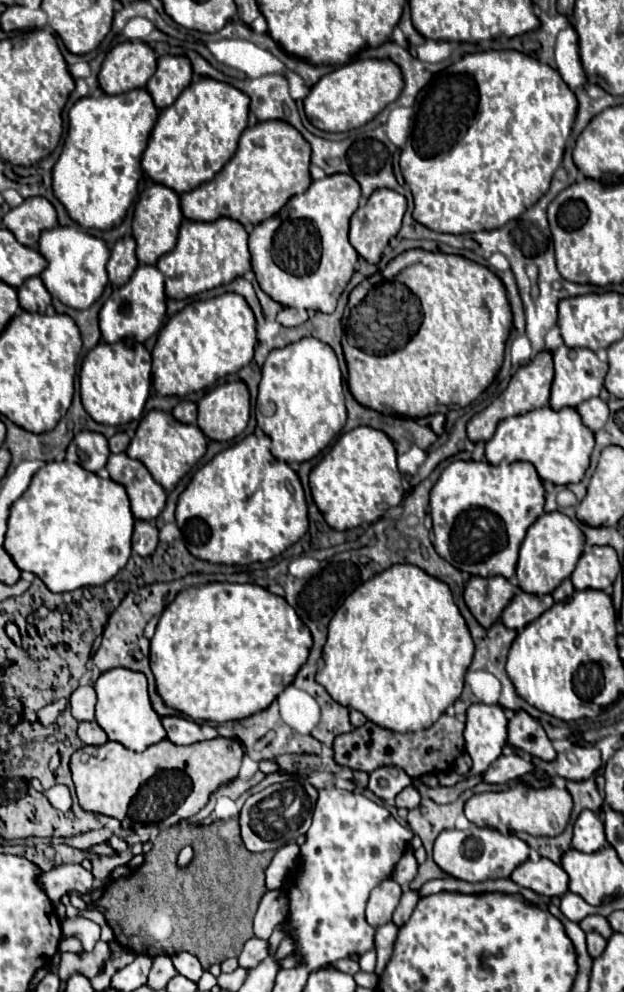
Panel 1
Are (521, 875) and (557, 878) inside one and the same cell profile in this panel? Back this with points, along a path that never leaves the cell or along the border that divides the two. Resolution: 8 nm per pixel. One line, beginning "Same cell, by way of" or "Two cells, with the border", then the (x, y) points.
Same cell, by way of (552, 875)

